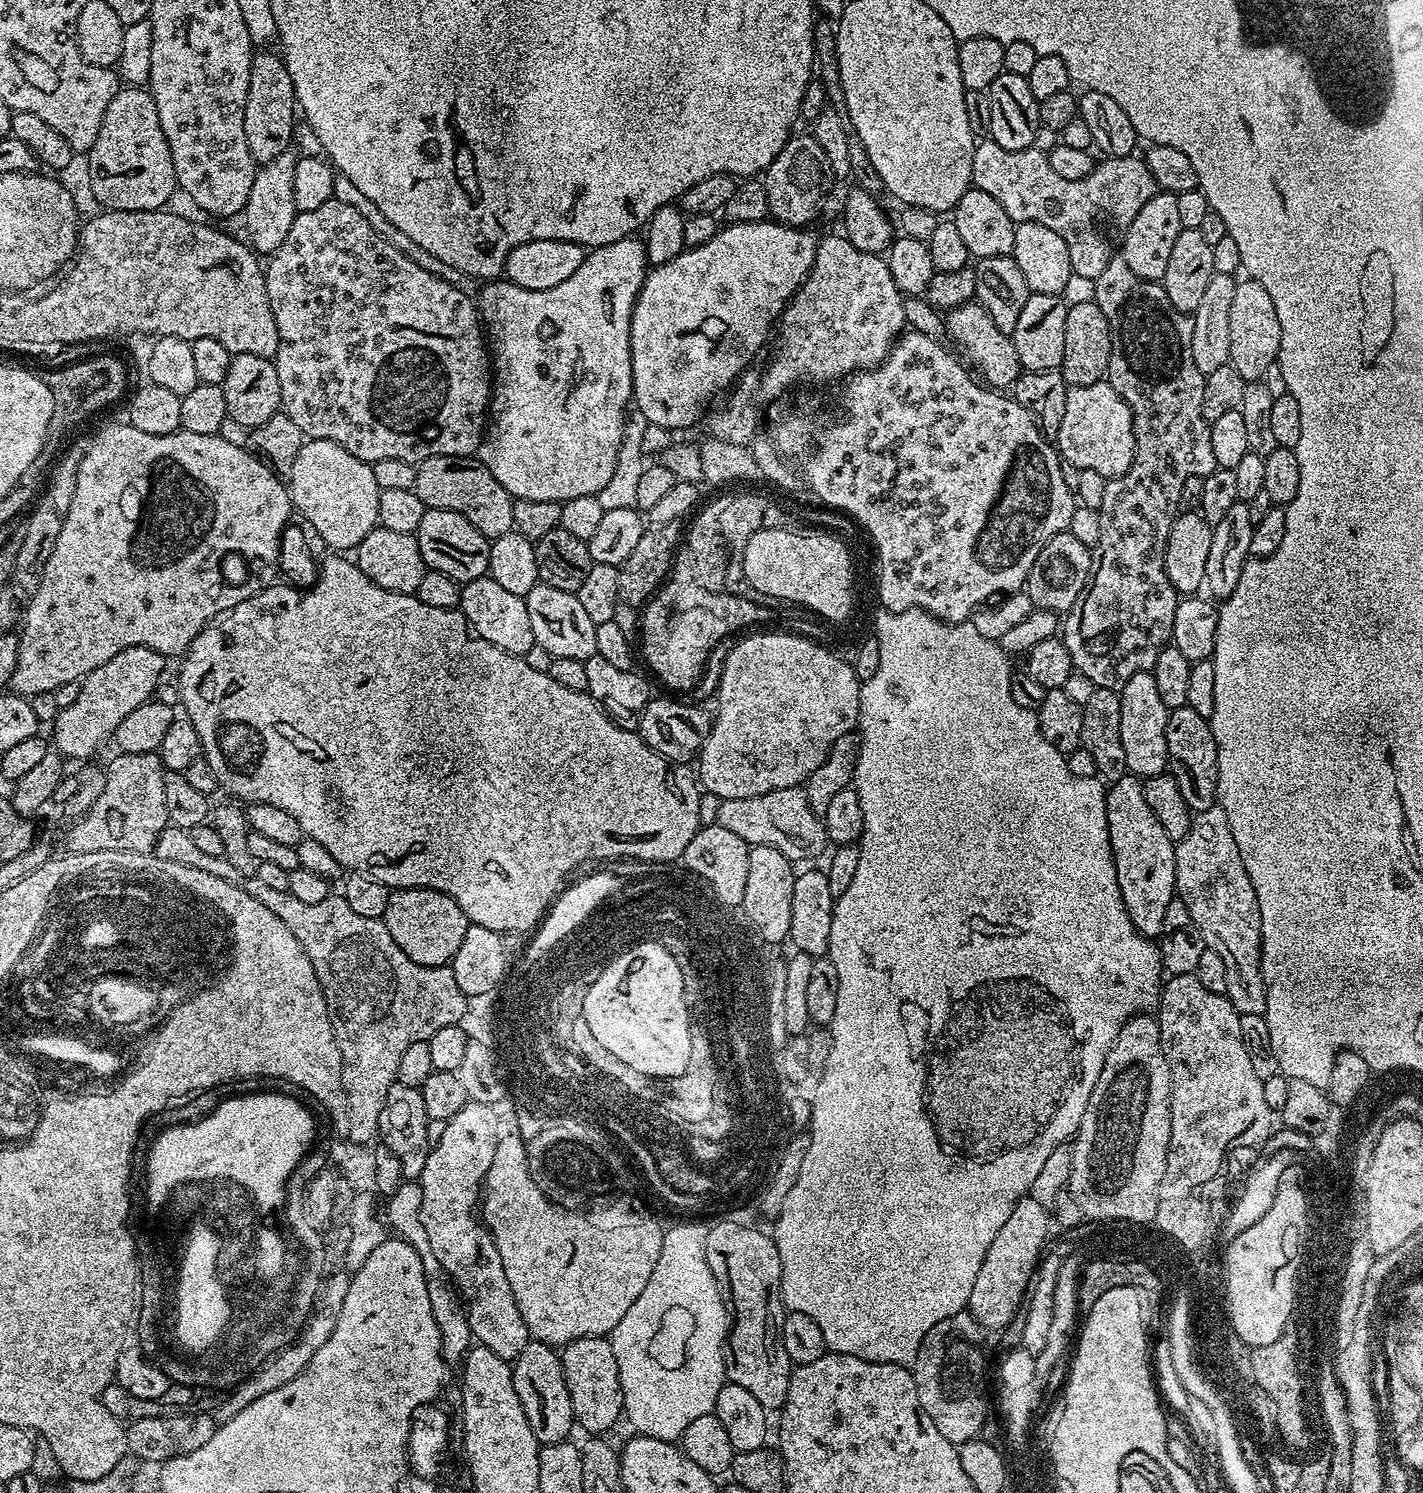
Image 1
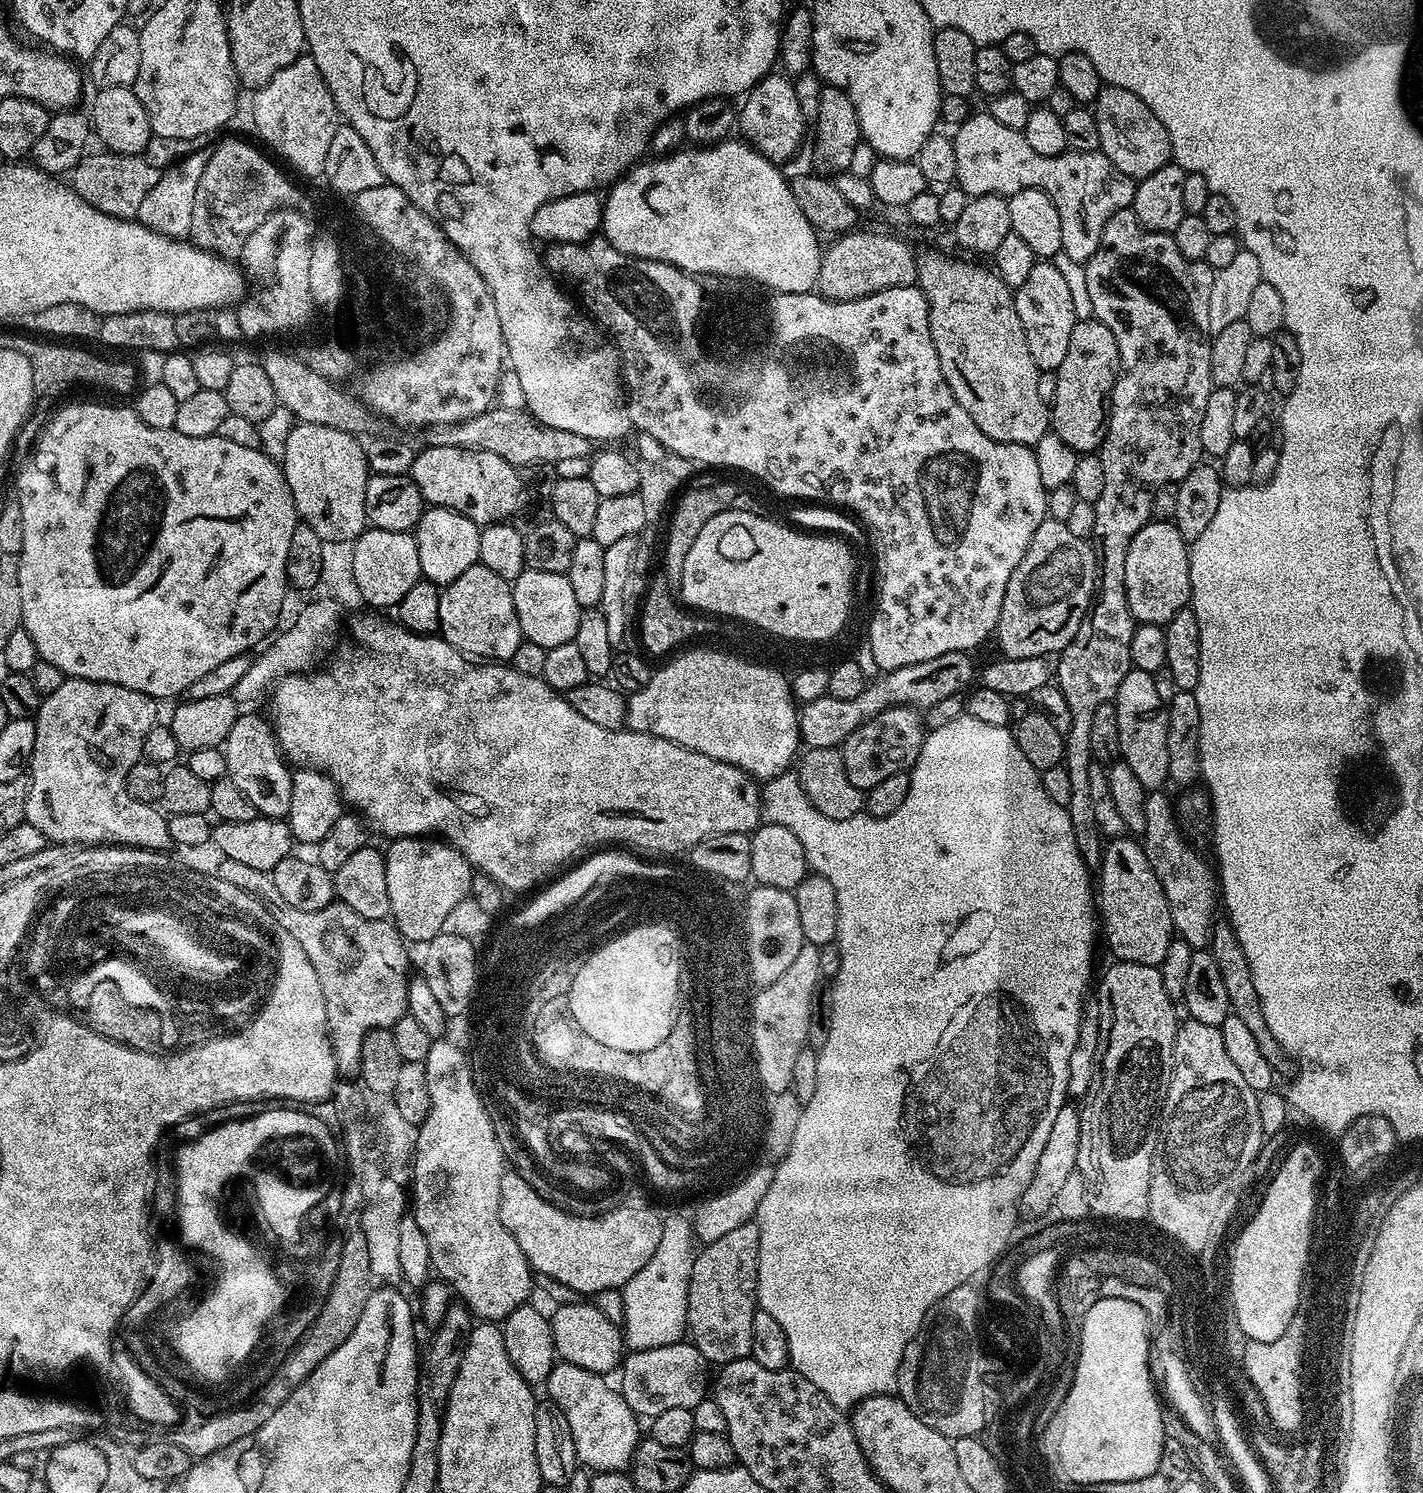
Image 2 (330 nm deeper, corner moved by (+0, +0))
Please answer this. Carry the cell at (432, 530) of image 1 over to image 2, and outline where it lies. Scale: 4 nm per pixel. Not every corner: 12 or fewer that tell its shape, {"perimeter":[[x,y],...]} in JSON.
{"perimeter":[[425,507],[414,529],[420,575],[437,586],[480,563],[481,525]]}

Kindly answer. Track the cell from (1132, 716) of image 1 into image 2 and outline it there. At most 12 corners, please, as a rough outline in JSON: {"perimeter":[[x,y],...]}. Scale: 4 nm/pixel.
{"perimeter":[[1133,668],[1114,703],[1120,760],[1144,789],[1169,783],[1168,714]]}

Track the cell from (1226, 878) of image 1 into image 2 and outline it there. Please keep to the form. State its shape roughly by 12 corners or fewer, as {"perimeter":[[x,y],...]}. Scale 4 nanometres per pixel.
{"perimeter":[[1148,792],[1144,853],[1179,939],[1209,943],[1218,876],[1170,796]]}

